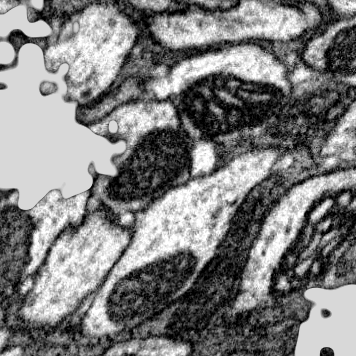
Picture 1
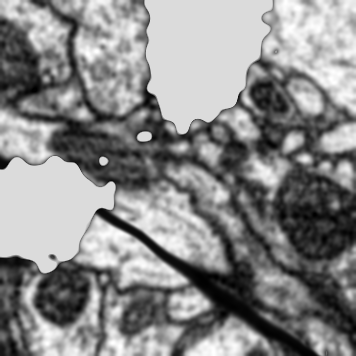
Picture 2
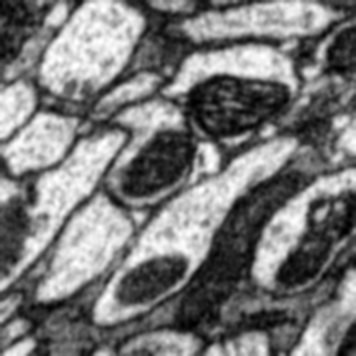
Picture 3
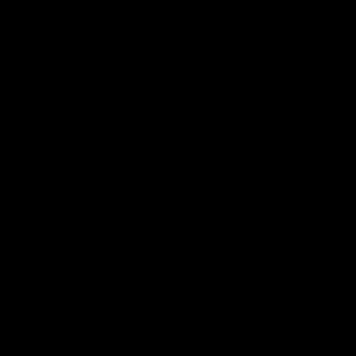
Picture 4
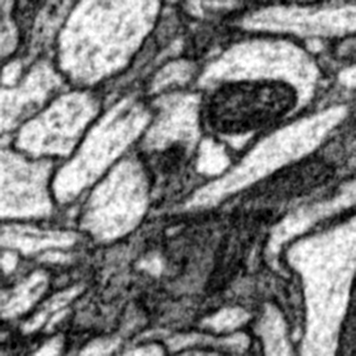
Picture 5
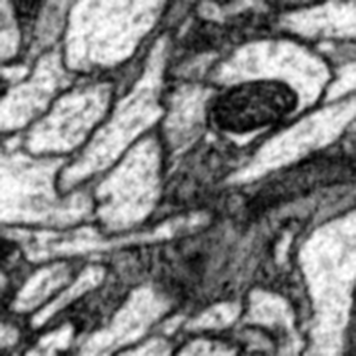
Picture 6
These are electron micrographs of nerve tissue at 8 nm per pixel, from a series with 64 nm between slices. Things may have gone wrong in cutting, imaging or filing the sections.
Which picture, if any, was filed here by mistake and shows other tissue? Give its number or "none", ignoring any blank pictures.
2

